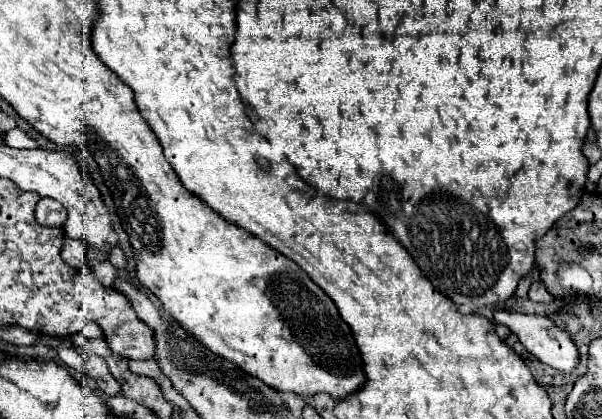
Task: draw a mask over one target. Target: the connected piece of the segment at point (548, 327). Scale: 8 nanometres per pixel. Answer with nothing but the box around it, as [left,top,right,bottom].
[494,310,580,374]

